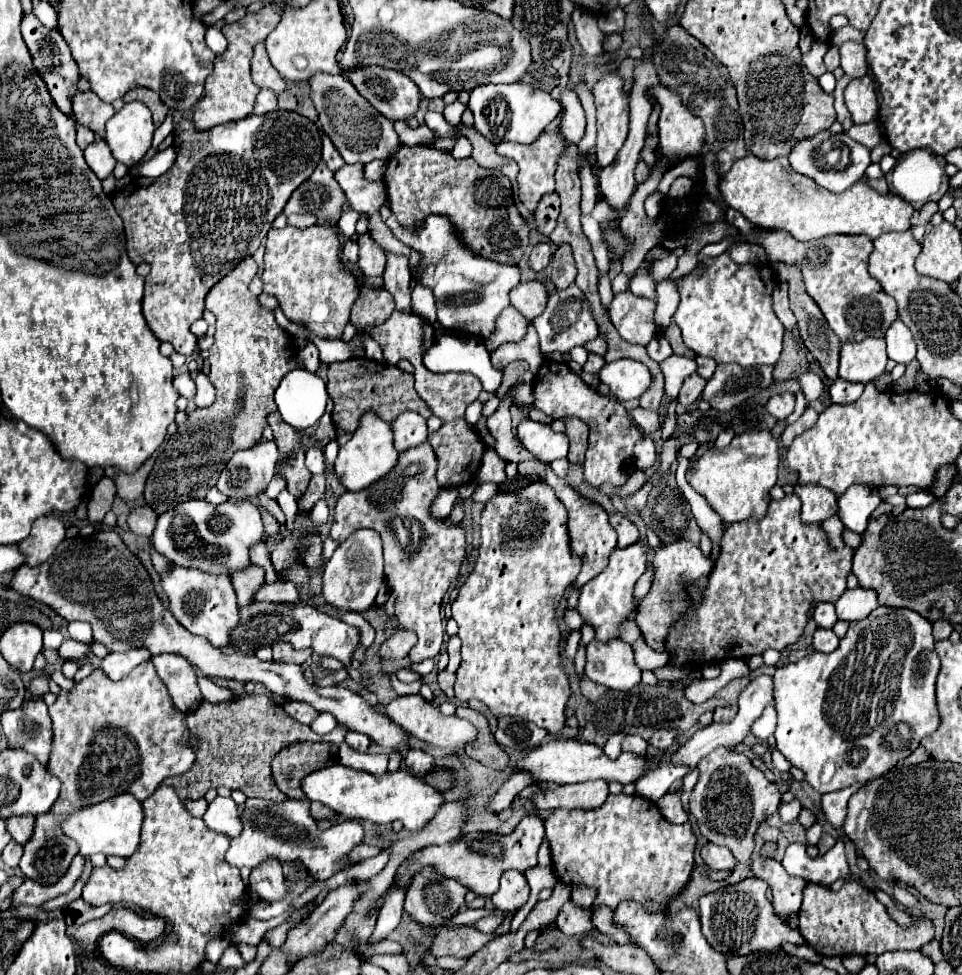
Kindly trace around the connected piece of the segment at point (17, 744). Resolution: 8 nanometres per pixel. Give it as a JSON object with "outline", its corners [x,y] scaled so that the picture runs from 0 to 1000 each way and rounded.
{"outline":[[[27,718],[19,728],[6,728],[2,732],[2,747],[8,757],[8,765],[33,771],[46,786],[52,775],[52,745],[54,741],[46,718]]]}

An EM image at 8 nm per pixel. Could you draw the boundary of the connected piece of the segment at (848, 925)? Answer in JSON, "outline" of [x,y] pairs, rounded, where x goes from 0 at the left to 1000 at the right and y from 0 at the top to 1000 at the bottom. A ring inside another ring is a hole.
{"outline":[[[892,903],[879,905],[871,915],[850,907],[838,907],[830,944],[838,968],[859,981],[900,981],[923,974],[956,974],[971,962],[971,946],[967,942],[960,939],[960,948],[936,950],[923,939],[921,929]]]}

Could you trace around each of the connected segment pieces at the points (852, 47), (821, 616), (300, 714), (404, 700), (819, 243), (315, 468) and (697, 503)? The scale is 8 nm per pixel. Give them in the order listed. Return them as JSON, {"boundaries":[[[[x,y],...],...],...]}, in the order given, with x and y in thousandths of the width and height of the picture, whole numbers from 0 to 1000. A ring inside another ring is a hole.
{"boundaries":[[[[879,43],[879,45],[875,45],[873,47],[873,59],[875,59],[877,76],[881,76],[884,80],[894,80],[894,78],[902,76],[898,43]]],[[[852,617],[846,626],[846,636],[852,644],[865,644],[869,640],[869,628],[867,628],[867,619],[861,617]]],[[[293,720],[293,726],[301,736],[306,736],[312,743],[322,743],[328,736],[328,728],[316,720]]],[[[437,712],[410,716],[407,720],[403,720],[399,724],[399,732],[405,738],[410,738],[414,745],[424,749],[428,755],[432,755],[435,759],[441,759],[441,761],[445,761],[445,763],[449,763],[453,767],[482,765],[486,759],[495,757],[495,747],[486,738],[480,738],[476,734],[462,734],[462,732],[457,732],[455,724],[451,724],[449,720],[443,720]]],[[[761,213],[757,215],[757,219],[759,219],[757,228],[767,232],[767,236],[771,240],[775,240],[780,248],[794,252],[794,256],[798,261],[798,269],[815,269],[815,271],[830,271],[832,273],[840,304],[850,312],[857,326],[861,328],[861,334],[871,343],[873,351],[879,353],[879,351],[888,351],[888,349],[898,349],[902,345],[919,347],[923,334],[933,326],[931,310],[923,302],[919,302],[917,293],[902,281],[902,263],[909,256],[909,250],[906,250],[904,244],[873,240],[873,242],[857,242],[857,244],[850,244],[850,246],[844,246],[844,248],[827,248],[821,240],[798,238],[798,236],[790,236],[786,232],[782,232],[769,217],[765,217]]],[[[322,459],[318,464],[318,478],[324,486],[333,486],[337,484],[337,466],[333,459]]],[[[704,464],[705,480],[703,480],[703,492],[705,492],[705,498],[709,503],[709,507],[713,509],[713,513],[717,515],[719,519],[719,525],[721,525],[721,531],[726,535],[726,539],[740,552],[742,558],[748,558],[748,552],[751,552],[751,531],[734,517],[734,513],[723,507],[723,503],[717,501],[717,496],[713,494],[713,480],[715,480],[715,470],[706,467]]]]}

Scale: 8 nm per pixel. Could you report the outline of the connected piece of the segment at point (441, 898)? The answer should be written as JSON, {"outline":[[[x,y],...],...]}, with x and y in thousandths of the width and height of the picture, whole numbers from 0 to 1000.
{"outline":[[[441,890],[430,896],[422,915],[420,935],[435,948],[459,948],[482,929],[484,911],[472,901],[462,901],[455,892]]]}

